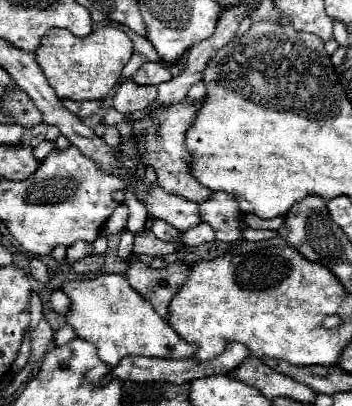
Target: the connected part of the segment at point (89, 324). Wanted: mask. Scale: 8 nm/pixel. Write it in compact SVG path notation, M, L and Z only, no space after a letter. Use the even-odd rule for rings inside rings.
M103 273L87 281L65 281L63 293L69 297L71 307L63 315L65 323L73 327L79 339L93 343L99 351L99 359L109 367L115 367L127 355L143 357L193 357L195 345L183 341L171 325L155 313L155 309L141 297L119 273Z

